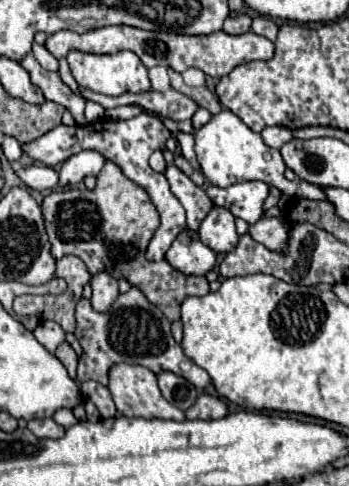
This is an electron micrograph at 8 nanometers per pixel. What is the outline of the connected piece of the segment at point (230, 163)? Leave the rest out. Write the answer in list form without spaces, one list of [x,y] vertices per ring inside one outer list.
[[[229,109],[219,111],[195,133],[195,153],[205,179],[217,187],[229,187],[237,181],[265,181],[277,187],[285,195],[303,195],[305,199],[325,199],[319,186],[303,181],[287,181],[283,177],[285,163],[277,149],[263,143],[261,135],[251,131],[235,113]]]

